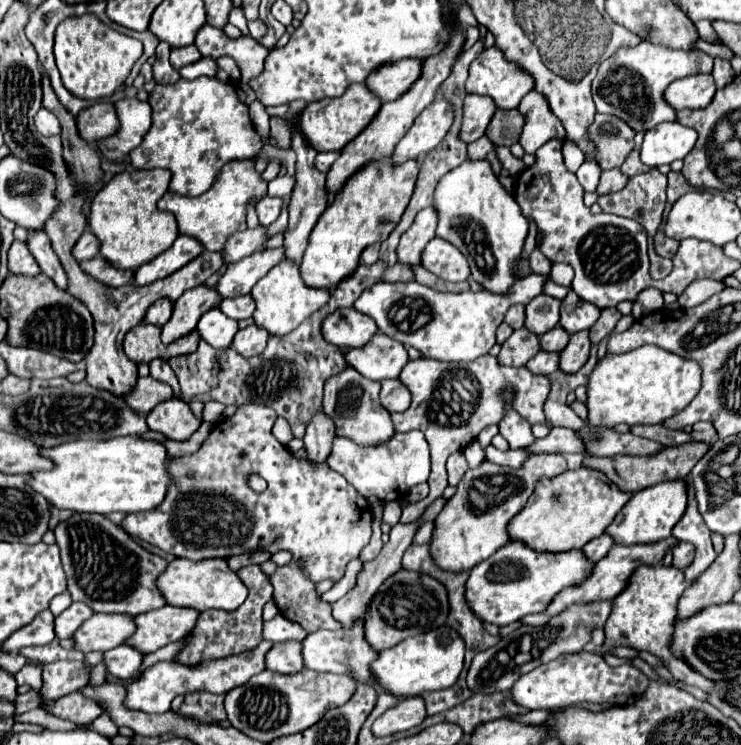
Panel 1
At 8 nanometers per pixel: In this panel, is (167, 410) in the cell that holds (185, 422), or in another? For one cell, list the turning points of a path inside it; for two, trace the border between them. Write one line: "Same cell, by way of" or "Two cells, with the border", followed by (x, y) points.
Same cell, by way of (176, 415)

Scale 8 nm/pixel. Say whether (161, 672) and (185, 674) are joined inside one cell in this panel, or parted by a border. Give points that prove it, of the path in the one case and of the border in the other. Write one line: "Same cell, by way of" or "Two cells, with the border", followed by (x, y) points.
Same cell, by way of (173, 674)

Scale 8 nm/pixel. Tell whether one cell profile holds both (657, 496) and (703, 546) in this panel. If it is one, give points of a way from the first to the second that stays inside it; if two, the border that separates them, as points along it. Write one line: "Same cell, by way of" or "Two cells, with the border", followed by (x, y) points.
Two cells, with the border (672, 536), (672, 529), (676, 526), (676, 523), (680, 521), (687, 507), (688, 492), (685, 480)

